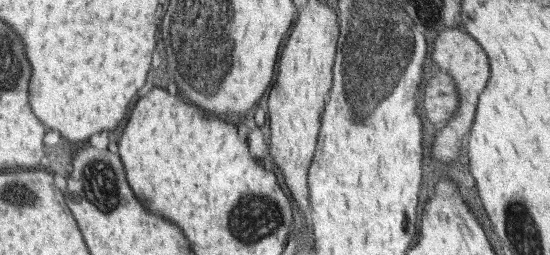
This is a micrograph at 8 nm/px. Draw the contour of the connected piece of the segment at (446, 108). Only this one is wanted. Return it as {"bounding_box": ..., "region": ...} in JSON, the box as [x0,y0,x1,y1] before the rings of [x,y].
{"bounding_box":[423,72,459,124],"region":[[[438,72],[426,85],[423,94],[423,110],[434,124],[444,124],[459,108],[458,85],[449,73]]]}

